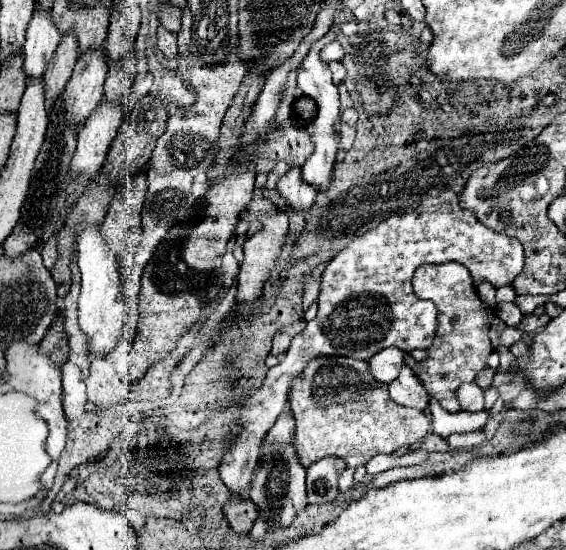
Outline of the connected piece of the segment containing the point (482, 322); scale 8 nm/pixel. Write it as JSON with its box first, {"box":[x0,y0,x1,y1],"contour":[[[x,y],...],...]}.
{"box":[412,261,494,413],"contour":[[[452,261],[442,265],[422,265],[420,269],[416,269],[412,285],[414,293],[420,299],[432,301],[438,309],[438,329],[434,343],[426,349],[428,357],[416,363],[414,373],[424,385],[428,397],[436,399],[446,411],[458,413],[460,403],[456,397],[456,389],[462,383],[472,383],[474,377],[488,367],[486,361],[494,353],[494,345],[488,337],[494,313],[490,313],[482,305],[470,279],[470,273],[460,263]]]}

